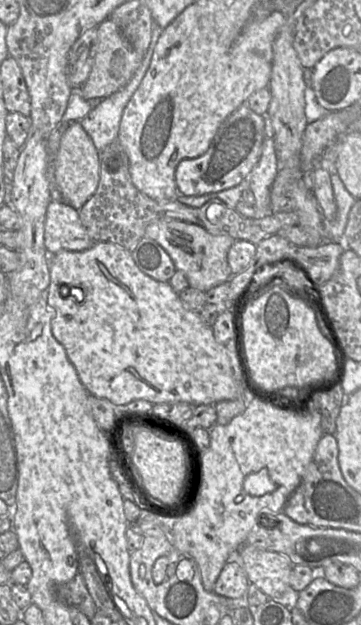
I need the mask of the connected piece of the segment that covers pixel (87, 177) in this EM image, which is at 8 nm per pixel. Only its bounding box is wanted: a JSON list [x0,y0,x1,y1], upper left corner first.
[50,121,100,210]

